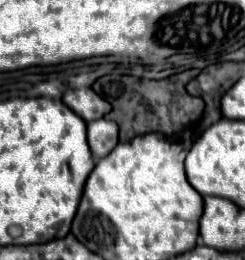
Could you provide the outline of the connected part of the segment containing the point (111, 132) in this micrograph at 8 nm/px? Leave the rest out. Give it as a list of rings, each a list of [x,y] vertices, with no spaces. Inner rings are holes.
[[[105,118],[87,122],[87,138],[89,138],[93,158],[97,162],[103,156],[107,156],[107,152],[111,152],[111,148],[115,148],[115,144],[119,142],[117,124],[113,120],[105,120]]]

